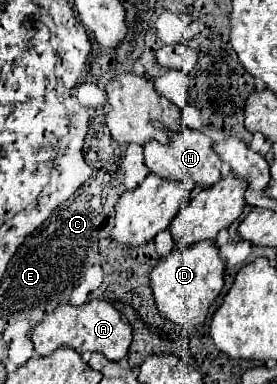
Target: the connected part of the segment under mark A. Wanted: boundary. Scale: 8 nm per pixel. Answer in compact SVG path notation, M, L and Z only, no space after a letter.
M90 300L82 306L60 304L52 312L48 312L42 322L38 322L32 330L34 350L40 356L52 354L60 346L70 346L76 352L102 352L108 360L122 360L128 354L128 346L132 342L132 328L120 312L106 300Z

